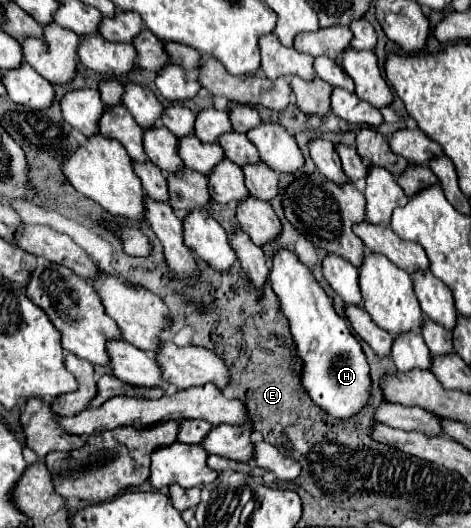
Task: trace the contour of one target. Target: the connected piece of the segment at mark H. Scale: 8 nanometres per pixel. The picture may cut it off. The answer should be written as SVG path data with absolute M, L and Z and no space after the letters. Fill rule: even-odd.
M279 248L273 256L271 286L289 320L297 354L303 360L303 388L311 400L335 418L357 414L371 398L369 364L361 344L349 332L347 322L335 314L331 298L317 284L313 272L299 260L299 256L287 248Z

